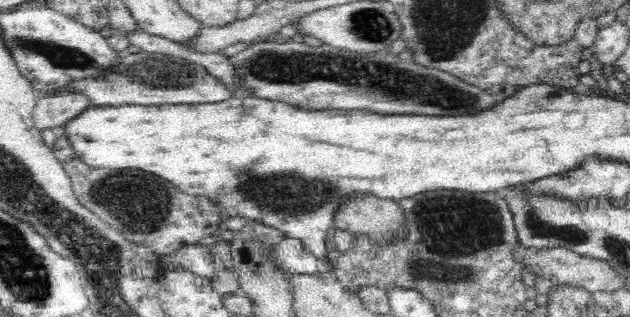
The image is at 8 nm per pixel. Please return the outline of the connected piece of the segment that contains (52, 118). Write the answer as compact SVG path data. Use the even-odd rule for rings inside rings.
M61 88L59 91L40 94L32 111L34 128L39 132L53 127L60 131L87 107L88 100L85 96L61 92Z

